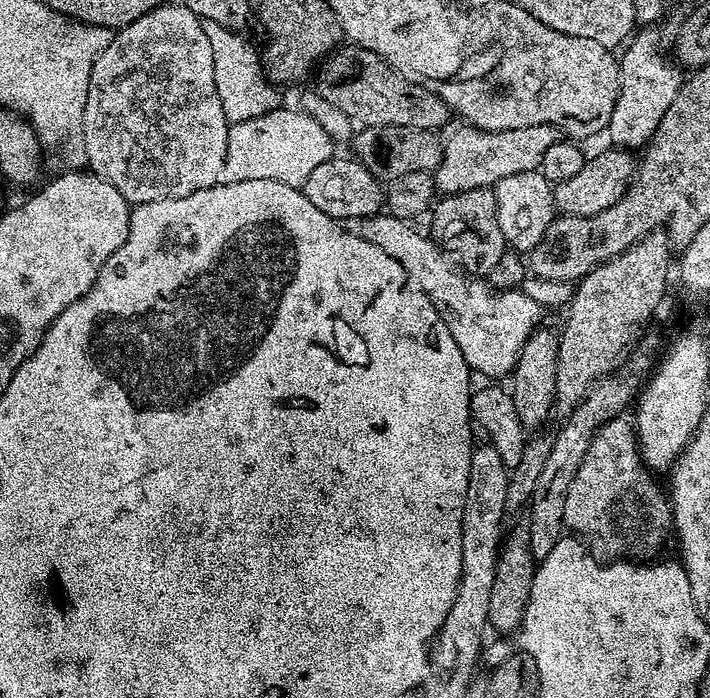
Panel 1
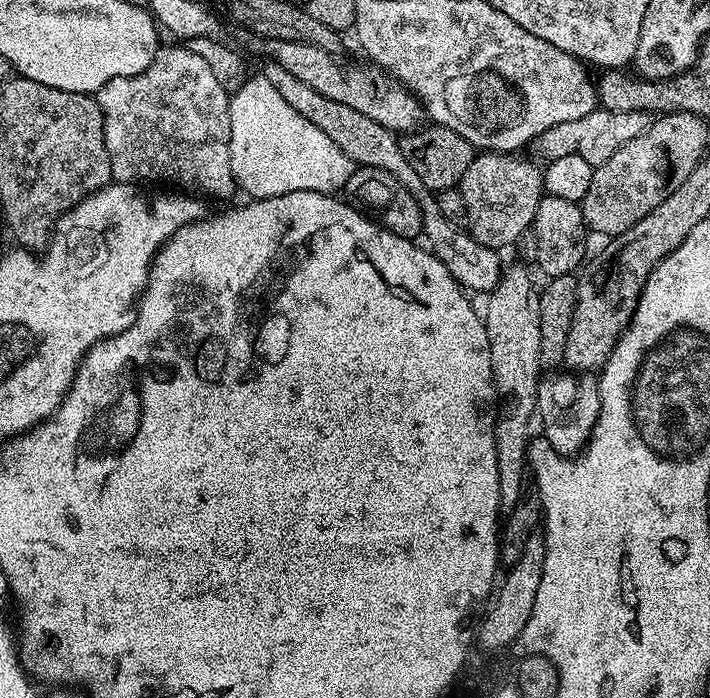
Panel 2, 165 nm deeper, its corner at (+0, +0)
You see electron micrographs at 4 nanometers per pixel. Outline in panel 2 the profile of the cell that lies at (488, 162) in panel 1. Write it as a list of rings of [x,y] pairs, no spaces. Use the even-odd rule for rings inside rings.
[[[597,107],[596,111],[586,114],[586,118],[574,118],[574,122],[558,122],[558,126],[536,137],[535,155],[541,161],[547,162],[554,158],[566,158],[566,154],[578,154],[578,158],[586,158],[586,162],[593,166],[604,164],[606,158],[613,156],[614,150],[645,132],[649,123],[650,116],[647,112],[611,112]]]

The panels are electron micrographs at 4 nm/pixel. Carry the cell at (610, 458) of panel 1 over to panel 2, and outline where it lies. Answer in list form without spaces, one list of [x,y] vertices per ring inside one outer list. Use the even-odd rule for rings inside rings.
[[[556,370],[551,374],[541,375],[540,378],[536,391],[536,412],[538,420],[544,423],[542,435],[563,456],[576,455],[588,443],[588,437],[592,435],[592,428],[600,413],[600,389],[588,380],[591,379],[580,374],[569,374],[564,370]]]

